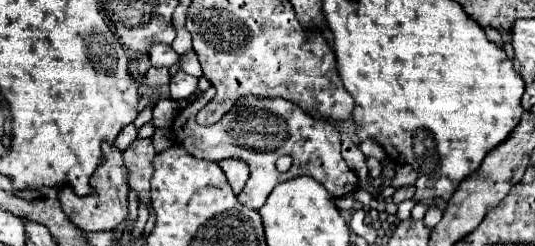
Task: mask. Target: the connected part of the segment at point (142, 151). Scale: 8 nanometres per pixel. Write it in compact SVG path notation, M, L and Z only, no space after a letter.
M135 140L123 152L123 160L131 178L131 188L137 192L139 204L145 204L147 208L151 208L151 198L147 192L147 178L153 174L153 168L151 168L153 156L155 156L155 148L151 140Z

